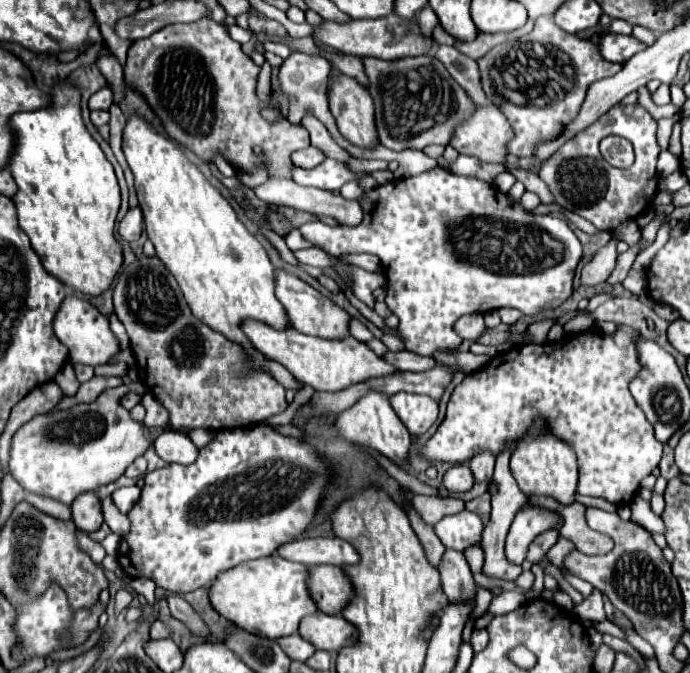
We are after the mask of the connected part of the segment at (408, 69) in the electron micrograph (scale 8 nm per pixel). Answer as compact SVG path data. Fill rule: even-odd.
M365 57L365 71L371 81L369 93L375 101L375 125L381 145L393 151L425 149L431 143L447 145L457 123L465 121L473 103L465 89L447 73L435 57L403 57L381 61Z

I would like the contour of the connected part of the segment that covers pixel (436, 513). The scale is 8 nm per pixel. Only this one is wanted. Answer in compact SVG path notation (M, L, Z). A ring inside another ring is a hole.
M411 495L411 507L423 517L425 523L435 525L441 517L463 511L463 509L465 509L465 503L463 503L463 499L459 499L459 497Z

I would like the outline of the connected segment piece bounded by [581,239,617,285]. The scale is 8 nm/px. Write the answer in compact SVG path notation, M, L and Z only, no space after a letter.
M611 239L609 245L599 249L593 255L593 259L583 267L583 271L581 271L581 285L599 285L599 283L605 283L605 279L609 277L609 273L615 267L615 259L617 259L615 243L617 243L617 239Z

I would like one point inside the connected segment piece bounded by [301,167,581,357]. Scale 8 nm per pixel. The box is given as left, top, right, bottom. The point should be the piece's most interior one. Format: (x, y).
(450, 245)

